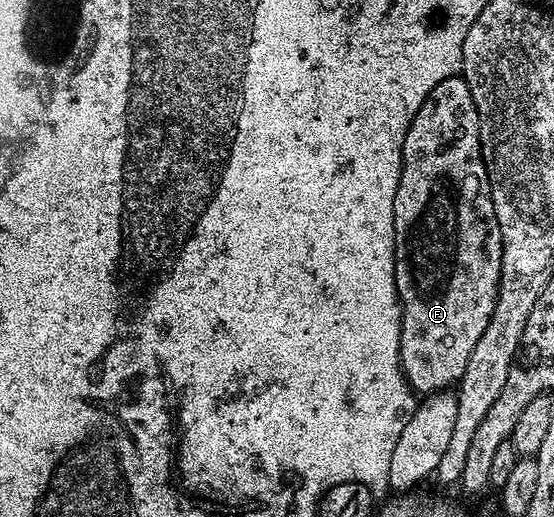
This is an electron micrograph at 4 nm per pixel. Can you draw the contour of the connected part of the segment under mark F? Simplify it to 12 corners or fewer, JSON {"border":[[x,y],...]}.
{"border":[[462,75],[405,134],[393,202],[403,376],[458,385],[501,226]]}

